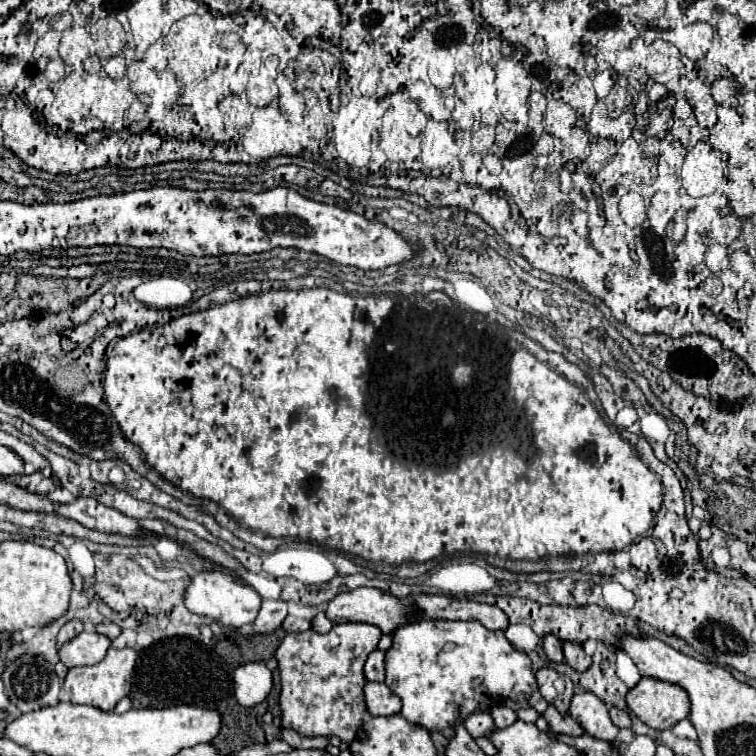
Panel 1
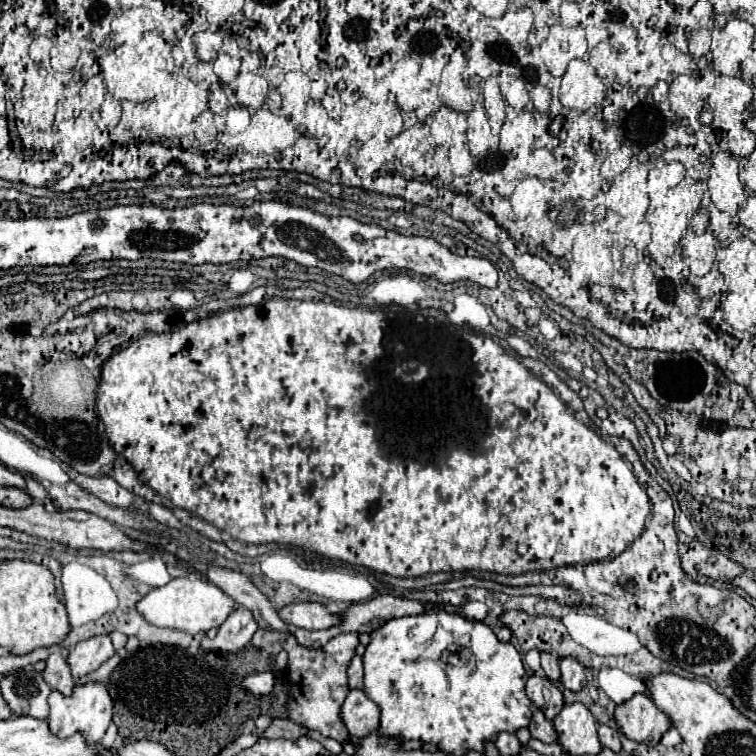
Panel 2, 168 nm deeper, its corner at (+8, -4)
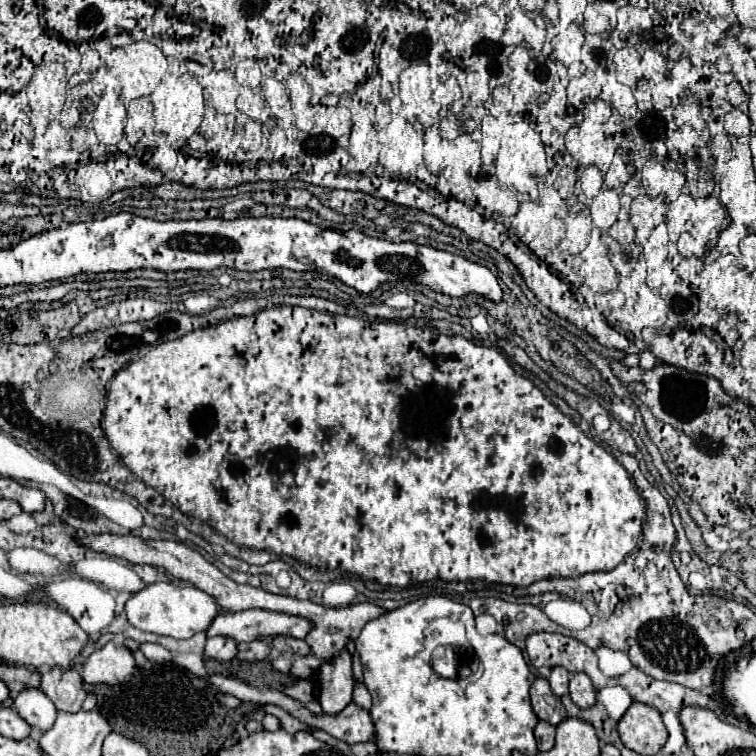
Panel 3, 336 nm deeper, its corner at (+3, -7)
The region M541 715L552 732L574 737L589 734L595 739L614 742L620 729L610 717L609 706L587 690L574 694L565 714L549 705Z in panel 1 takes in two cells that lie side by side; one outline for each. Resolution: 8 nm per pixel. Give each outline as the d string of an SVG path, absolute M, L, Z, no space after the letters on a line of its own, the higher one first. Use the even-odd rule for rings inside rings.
M590 691L574 694L568 713L595 739L614 742L619 733L620 728L610 717L609 706Z
M549 705L547 710L541 714L544 719L547 720L550 730L554 733L560 733L565 735L570 735L574 737L579 737L586 735L585 729L569 715L568 712L565 714L557 711L555 706Z

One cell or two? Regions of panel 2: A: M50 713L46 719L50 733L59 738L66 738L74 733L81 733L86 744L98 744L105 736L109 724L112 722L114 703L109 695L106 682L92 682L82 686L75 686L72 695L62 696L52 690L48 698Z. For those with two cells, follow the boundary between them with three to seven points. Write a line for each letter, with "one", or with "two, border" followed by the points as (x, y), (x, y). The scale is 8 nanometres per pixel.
A: one

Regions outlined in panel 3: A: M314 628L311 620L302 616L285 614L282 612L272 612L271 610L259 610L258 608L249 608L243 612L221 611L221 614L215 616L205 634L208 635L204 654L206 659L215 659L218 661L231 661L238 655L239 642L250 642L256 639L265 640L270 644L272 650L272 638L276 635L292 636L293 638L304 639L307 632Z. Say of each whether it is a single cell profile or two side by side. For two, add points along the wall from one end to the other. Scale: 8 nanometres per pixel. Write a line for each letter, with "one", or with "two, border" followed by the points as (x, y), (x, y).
A: two, border (208, 637), (218, 634), (228, 635), (238, 642)

